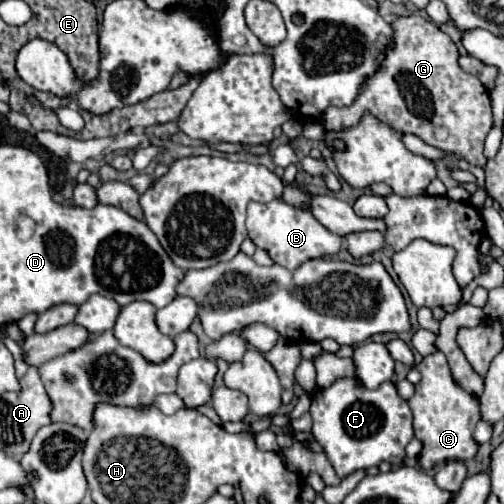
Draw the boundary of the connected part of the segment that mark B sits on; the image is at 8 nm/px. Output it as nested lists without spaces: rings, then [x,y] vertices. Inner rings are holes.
[[[271,200],[267,204],[251,202],[247,210],[247,232],[257,248],[265,250],[275,264],[289,270],[295,270],[301,262],[311,258],[337,254],[341,248],[341,236],[327,232],[327,228],[323,228],[309,212],[299,212],[297,208],[283,204],[283,200]]]

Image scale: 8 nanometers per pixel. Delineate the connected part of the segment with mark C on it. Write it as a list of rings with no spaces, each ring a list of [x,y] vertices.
[[[441,351],[425,356],[417,370],[421,372],[421,382],[415,386],[415,394],[411,396],[409,406],[413,410],[413,430],[415,436],[423,442],[423,450],[419,454],[419,468],[433,470],[439,462],[445,460],[471,460],[475,458],[479,444],[473,440],[473,430],[479,422],[479,402],[475,396],[467,394],[453,382],[447,360]]]

